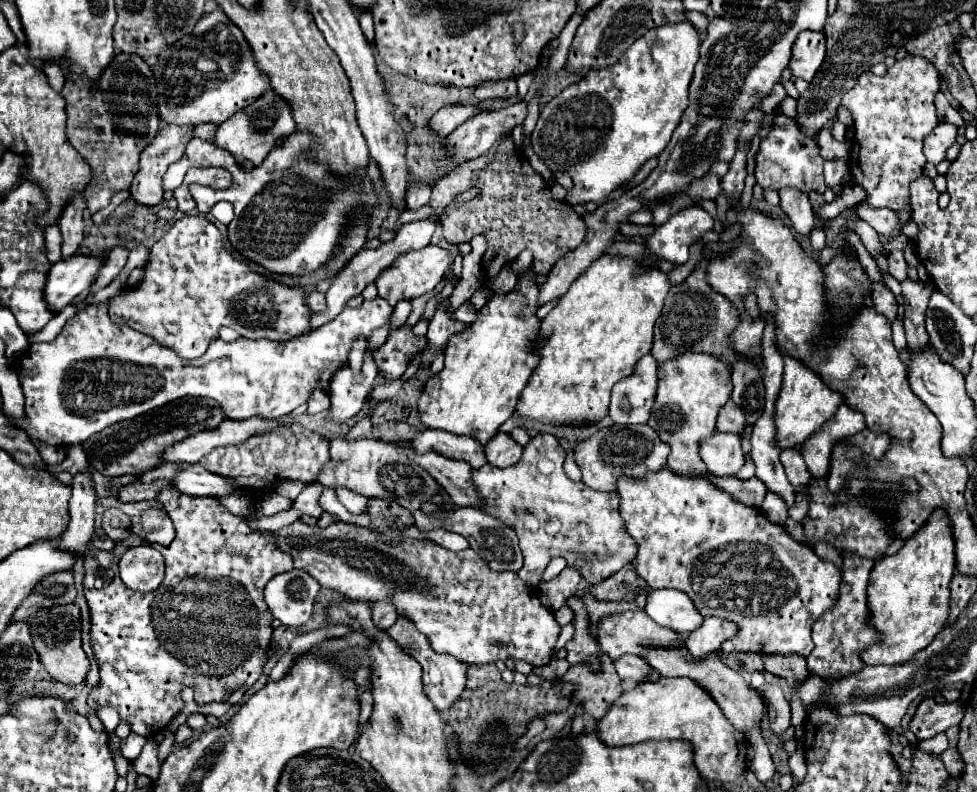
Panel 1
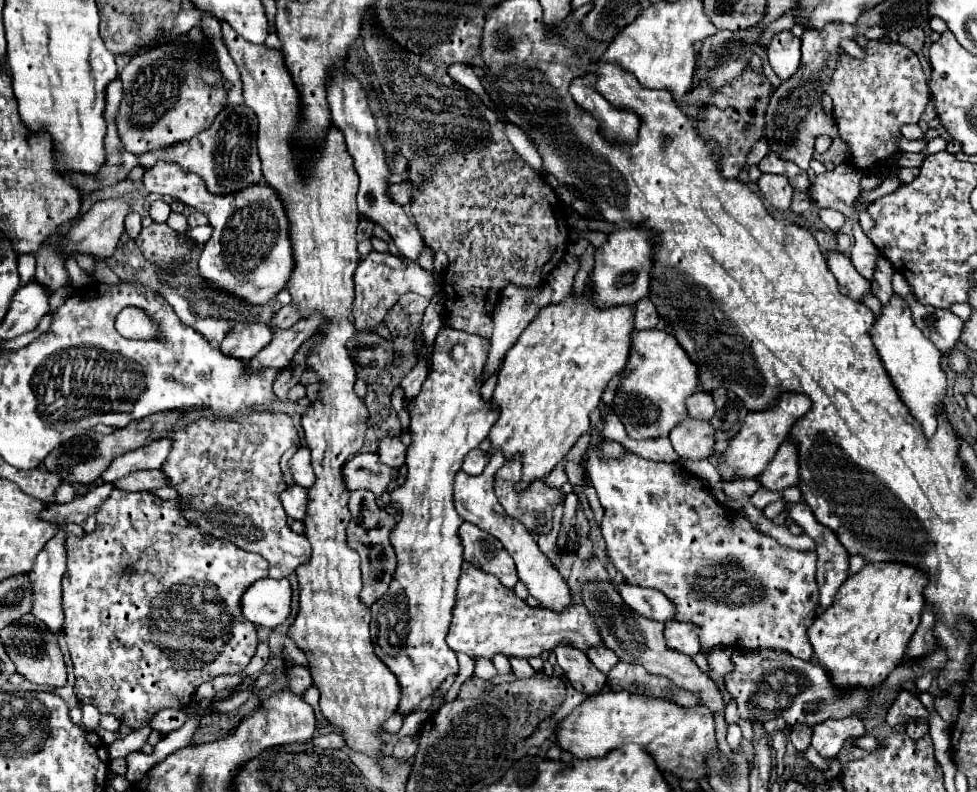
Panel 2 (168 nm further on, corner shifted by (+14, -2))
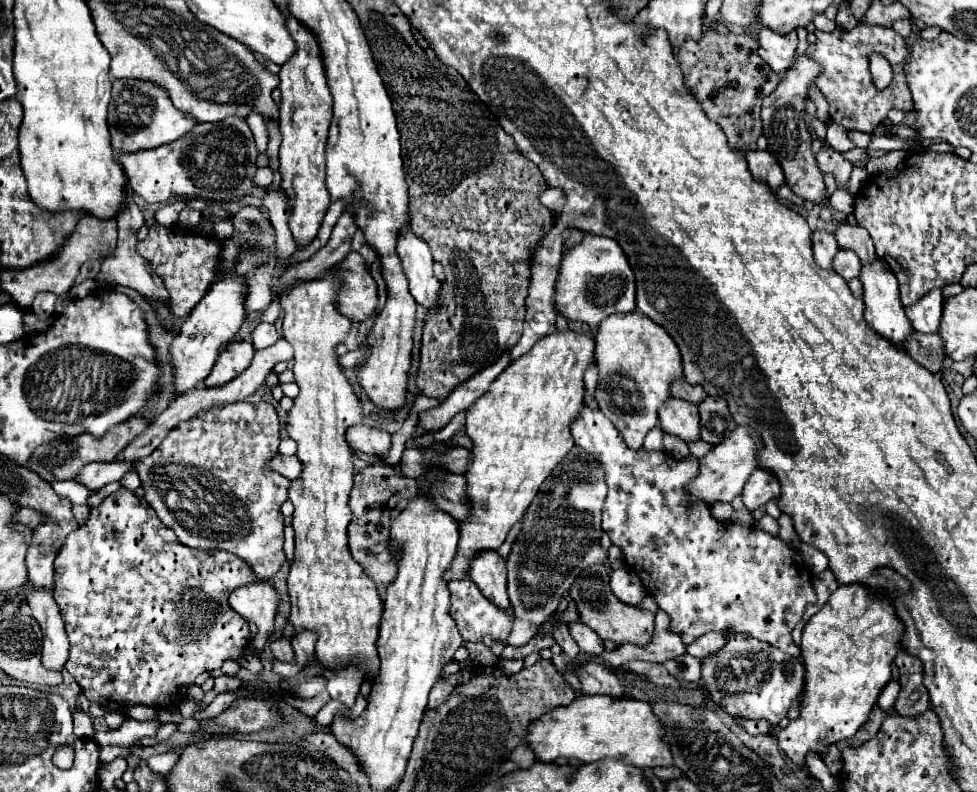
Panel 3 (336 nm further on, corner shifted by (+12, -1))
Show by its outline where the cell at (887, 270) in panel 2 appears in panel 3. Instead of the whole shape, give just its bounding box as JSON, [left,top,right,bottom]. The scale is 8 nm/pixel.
[834,220,876,262]

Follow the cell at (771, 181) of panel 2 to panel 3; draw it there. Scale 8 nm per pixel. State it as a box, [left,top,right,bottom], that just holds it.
[746,150,784,190]

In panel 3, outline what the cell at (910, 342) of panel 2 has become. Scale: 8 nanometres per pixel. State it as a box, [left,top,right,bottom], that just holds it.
[860,260,912,346]

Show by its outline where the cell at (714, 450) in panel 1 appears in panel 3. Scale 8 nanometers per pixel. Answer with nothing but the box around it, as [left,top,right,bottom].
[658,398,700,444]

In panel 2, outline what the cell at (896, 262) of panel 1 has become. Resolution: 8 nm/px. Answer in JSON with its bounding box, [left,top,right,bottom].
[850,219,880,279]

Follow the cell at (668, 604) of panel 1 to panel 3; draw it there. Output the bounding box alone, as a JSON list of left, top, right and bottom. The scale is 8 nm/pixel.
[610,566,646,606]

